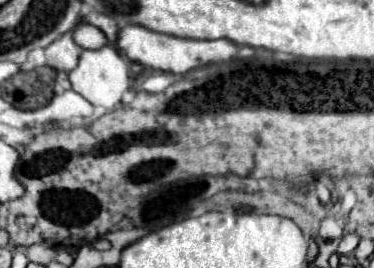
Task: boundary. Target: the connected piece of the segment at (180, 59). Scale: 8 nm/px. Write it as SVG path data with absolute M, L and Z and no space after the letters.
M124 25L118 31L116 49L128 63L140 63L150 69L170 71L170 73L188 73L190 69L204 67L208 63L222 63L230 61L232 55L238 51L238 45L228 39L216 39L216 41L196 41L196 39L182 39L166 33L150 31L142 25Z

